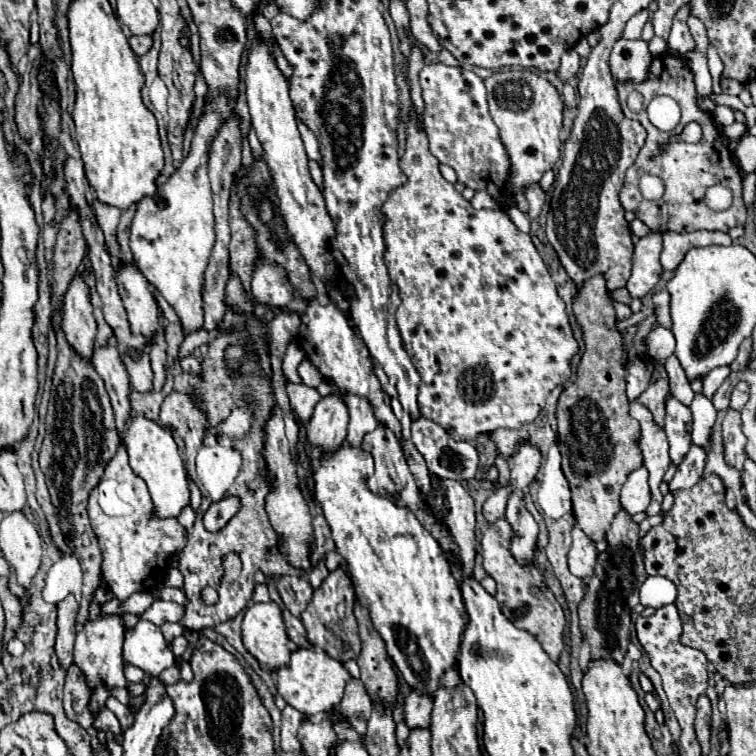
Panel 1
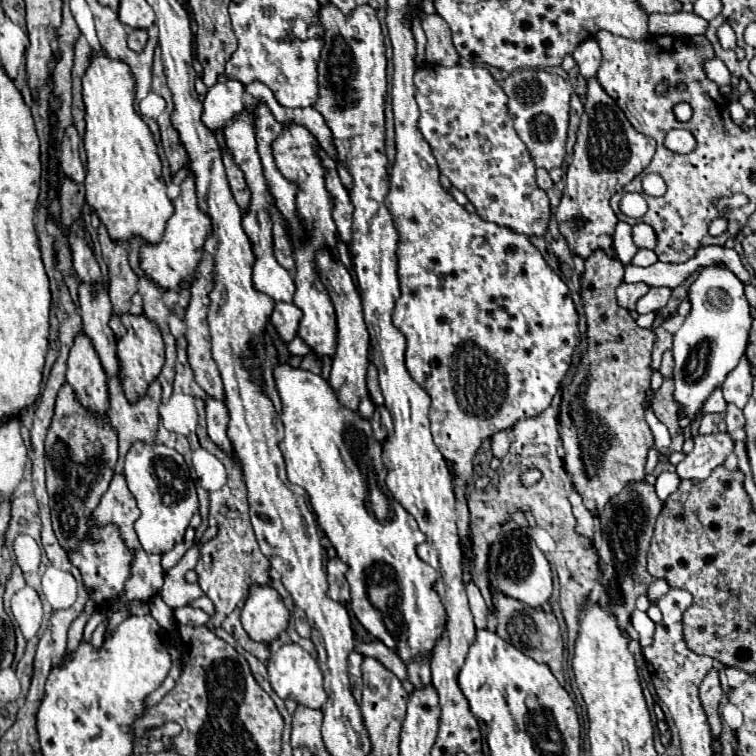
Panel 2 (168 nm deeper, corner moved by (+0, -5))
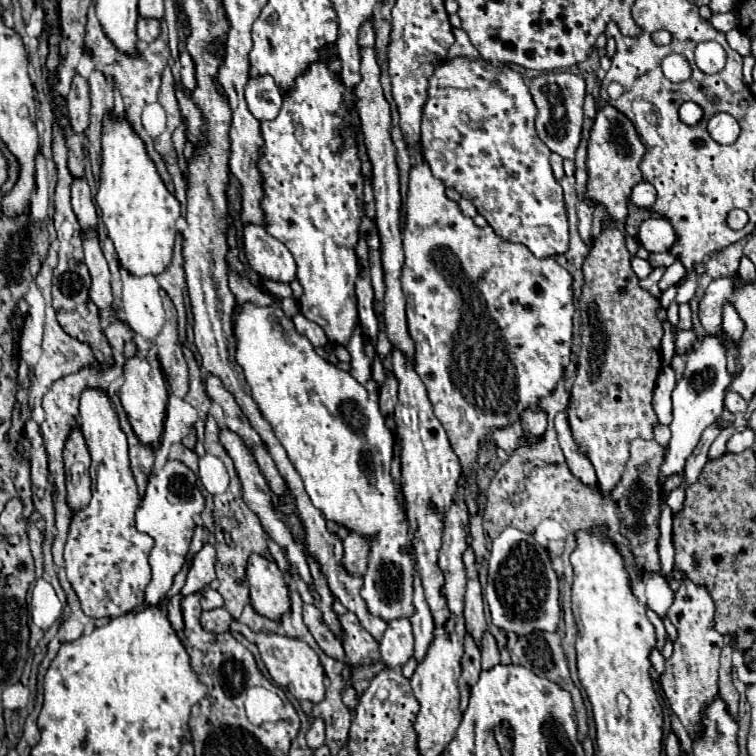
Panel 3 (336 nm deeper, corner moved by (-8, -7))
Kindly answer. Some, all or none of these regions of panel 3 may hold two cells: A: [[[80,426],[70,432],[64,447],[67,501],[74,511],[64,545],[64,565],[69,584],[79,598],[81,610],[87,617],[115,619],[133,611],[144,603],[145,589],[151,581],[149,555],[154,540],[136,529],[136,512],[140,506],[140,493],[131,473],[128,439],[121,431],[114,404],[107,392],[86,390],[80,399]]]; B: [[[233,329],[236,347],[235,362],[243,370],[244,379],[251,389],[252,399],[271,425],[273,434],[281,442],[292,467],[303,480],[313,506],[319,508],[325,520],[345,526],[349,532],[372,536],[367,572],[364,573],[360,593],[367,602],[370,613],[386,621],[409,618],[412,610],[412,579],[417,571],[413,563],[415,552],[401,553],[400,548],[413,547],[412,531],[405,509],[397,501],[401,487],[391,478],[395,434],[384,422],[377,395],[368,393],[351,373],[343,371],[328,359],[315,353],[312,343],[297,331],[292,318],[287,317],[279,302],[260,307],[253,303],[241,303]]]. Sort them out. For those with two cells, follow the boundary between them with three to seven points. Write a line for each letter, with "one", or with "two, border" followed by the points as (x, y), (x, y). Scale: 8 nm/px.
A: two, border (79, 427), (90, 456), (87, 466), (90, 498), (75, 512)
B: one

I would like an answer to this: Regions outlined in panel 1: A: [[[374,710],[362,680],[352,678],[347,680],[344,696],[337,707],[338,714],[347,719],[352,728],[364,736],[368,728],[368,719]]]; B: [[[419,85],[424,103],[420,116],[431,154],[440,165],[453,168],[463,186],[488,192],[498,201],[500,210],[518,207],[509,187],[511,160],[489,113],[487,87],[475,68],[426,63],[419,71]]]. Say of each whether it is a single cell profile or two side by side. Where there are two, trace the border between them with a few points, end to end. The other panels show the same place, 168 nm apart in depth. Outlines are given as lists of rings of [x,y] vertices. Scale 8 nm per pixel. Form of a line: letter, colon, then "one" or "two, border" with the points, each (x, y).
A: one
B: one

